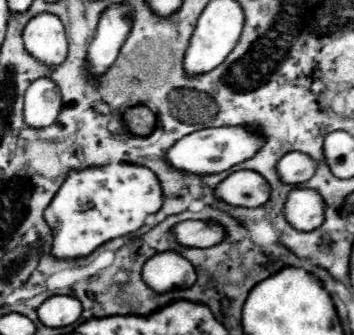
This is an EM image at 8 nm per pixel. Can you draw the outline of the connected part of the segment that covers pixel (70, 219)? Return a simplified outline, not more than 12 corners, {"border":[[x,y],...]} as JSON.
{"border":[[144,165],[72,169],[46,209],[52,253],[90,255],[162,207]]}

